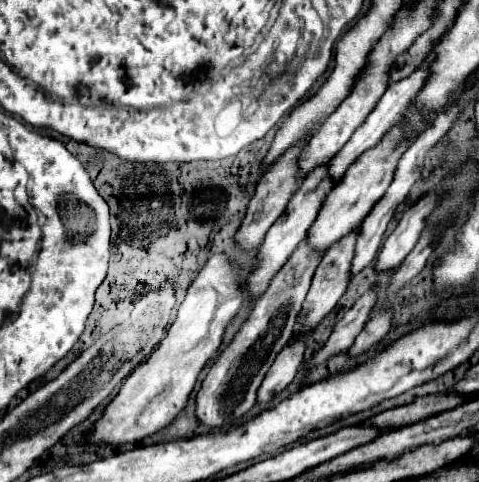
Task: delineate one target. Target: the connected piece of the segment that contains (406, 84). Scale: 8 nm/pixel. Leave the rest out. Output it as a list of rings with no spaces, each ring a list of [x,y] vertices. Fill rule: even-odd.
[[[427,57],[427,65],[423,65],[423,69],[417,69],[413,75],[401,79],[395,85],[389,85],[387,91],[383,93],[383,97],[379,99],[379,103],[375,105],[375,109],[367,115],[365,123],[353,133],[351,141],[347,141],[347,145],[331,159],[331,177],[335,177],[335,181],[339,181],[339,177],[343,177],[343,173],[351,167],[351,159],[359,157],[359,153],[363,153],[365,149],[371,149],[371,145],[375,145],[375,141],[383,139],[383,133],[387,133],[387,129],[391,129],[391,125],[397,125],[403,117],[403,113],[407,111],[407,105],[411,105],[411,101],[415,99],[415,93],[423,87],[421,83],[427,77],[427,67],[431,65],[431,57]]]

